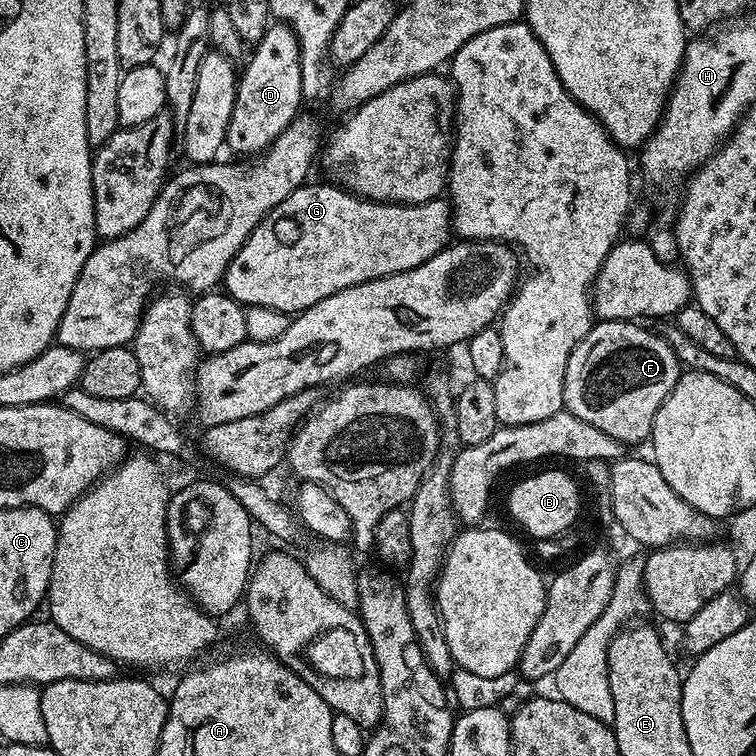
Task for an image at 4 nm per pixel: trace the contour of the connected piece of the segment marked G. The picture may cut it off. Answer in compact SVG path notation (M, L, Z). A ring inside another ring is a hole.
M312 183L301 184L282 202L278 202L278 206L274 206L274 210L258 222L242 250L234 254L230 266L224 271L222 288L240 304L248 308L299 314L314 306L314 302L322 302L322 298L338 294L338 290L422 266L422 262L449 247L453 239L453 211L447 199L437 198L421 204L390 204L365 200L335 183Z

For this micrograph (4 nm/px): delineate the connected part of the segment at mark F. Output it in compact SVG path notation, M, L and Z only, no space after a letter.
M600 320L593 323L586 338L578 341L570 354L564 379L564 408L582 418L582 422L598 426L602 434L610 434L610 438L620 440L626 446L640 444L643 440L645 443L651 437L660 403L682 375L682 365L663 335L656 333L655 336L640 326L631 320Z

